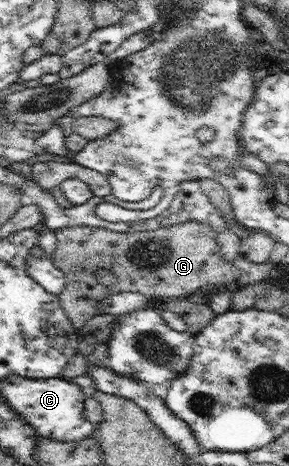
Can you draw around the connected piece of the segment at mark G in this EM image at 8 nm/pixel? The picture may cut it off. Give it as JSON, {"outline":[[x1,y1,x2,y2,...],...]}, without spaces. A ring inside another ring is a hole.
{"outline":[[188,221,183,222,177,225,170,225,169,227,159,227,157,230,147,230,147,231,136,231,133,233,120,233,120,232,111,232,105,228,94,228,89,226,84,226,79,224,78,226,73,227,64,227,57,228,53,231,56,236,56,248,55,251,50,256,53,260,53,263,64,273,64,278,66,279,66,287,61,291,60,295,60,305,65,314,67,315,69,321,71,321,71,325,75,327,75,329,80,330,91,317,95,317,95,315,101,315,101,300,106,297,111,297,111,295,117,295,119,293,139,293,141,295,145,295,149,298,155,297,157,299,163,299,165,301,175,300,179,298,189,298,190,295,193,295,199,291,199,289,203,287,209,287,213,285,213,287,217,287,219,289,228,289,231,293,233,293,237,288,244,287,249,283,249,281,253,281,253,275,243,275,243,271,241,271,241,267,235,267,235,263,233,260,225,261,222,258,221,246,218,244,217,238,219,232,216,229,213,229,209,224,198,222,198,221],[99,269,110,269,112,273,114,273,115,278,117,278,117,282,113,287,104,287,101,289,101,283,97,282,97,271]]}

